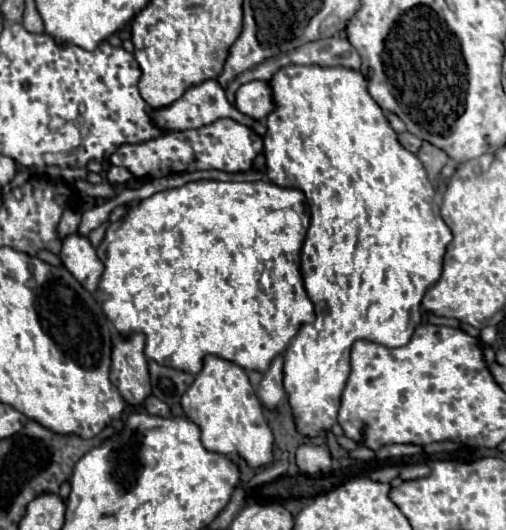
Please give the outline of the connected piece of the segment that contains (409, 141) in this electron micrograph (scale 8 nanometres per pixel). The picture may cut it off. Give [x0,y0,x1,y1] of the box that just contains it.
[398,131,422,153]

